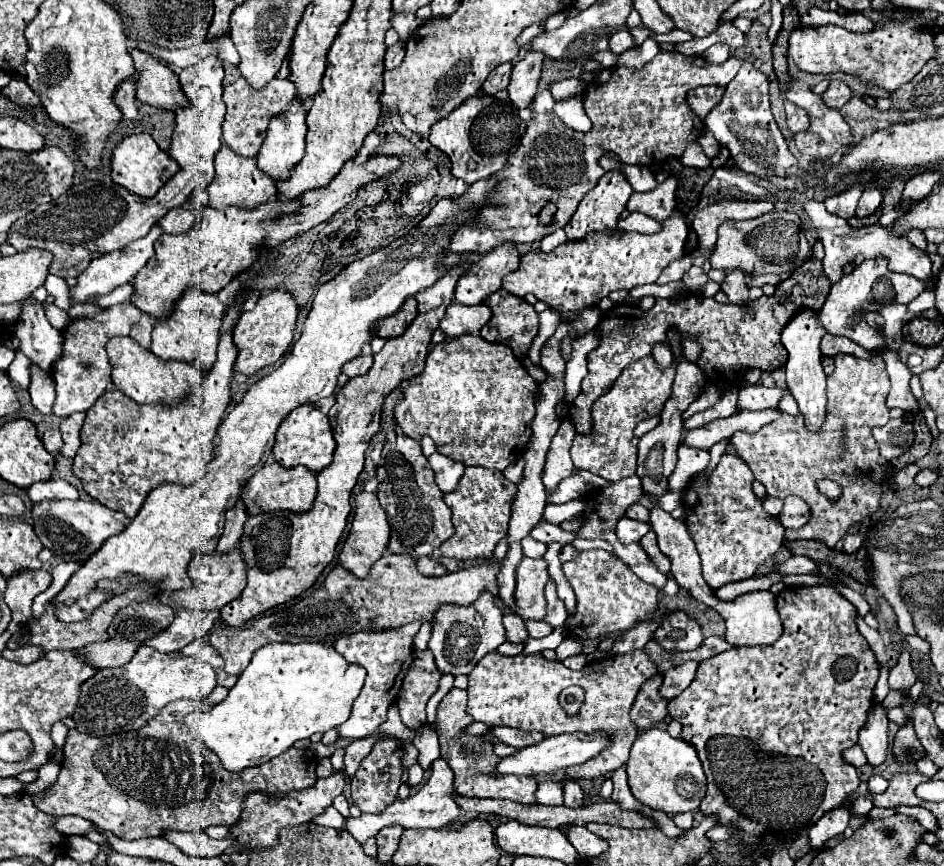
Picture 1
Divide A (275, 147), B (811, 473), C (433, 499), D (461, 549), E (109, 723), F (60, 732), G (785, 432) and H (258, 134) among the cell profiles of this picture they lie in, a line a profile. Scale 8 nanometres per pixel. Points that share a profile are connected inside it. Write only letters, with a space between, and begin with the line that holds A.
A
B G
C
D
E
F
H

